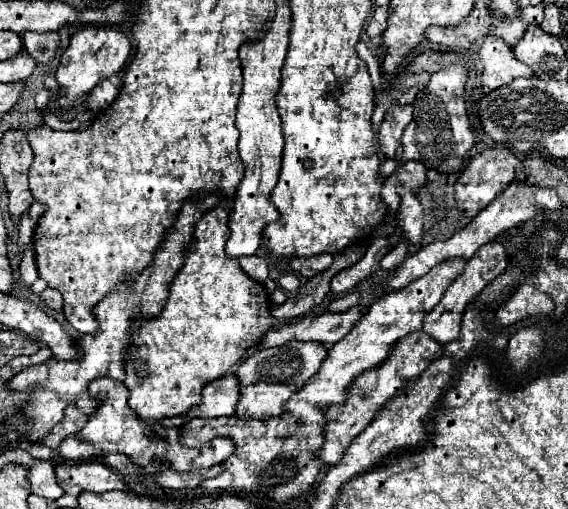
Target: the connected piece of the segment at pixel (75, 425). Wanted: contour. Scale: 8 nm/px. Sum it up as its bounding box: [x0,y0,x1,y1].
[40,406,88,448]

